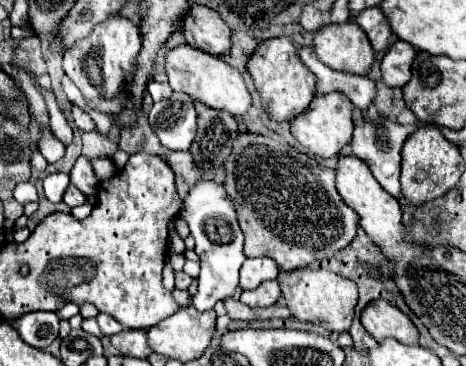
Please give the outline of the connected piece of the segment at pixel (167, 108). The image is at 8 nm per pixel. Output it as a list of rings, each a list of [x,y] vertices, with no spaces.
[[[174,91],[170,99],[154,103],[150,111],[150,127],[174,151],[188,151],[196,137],[196,111],[192,97]]]

